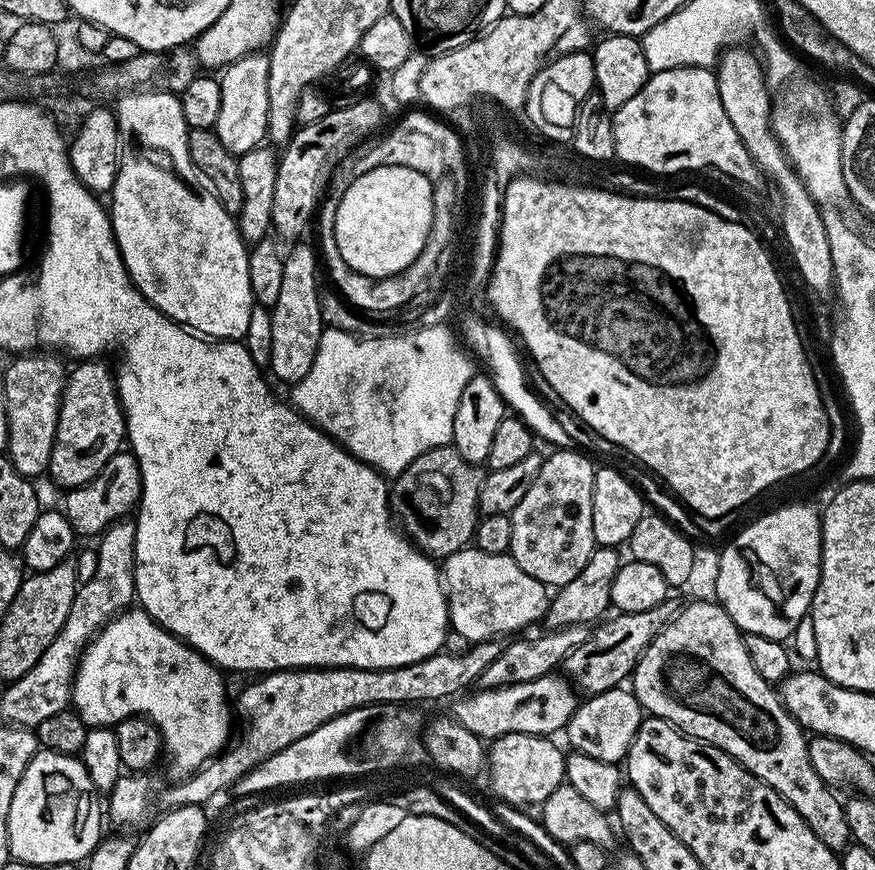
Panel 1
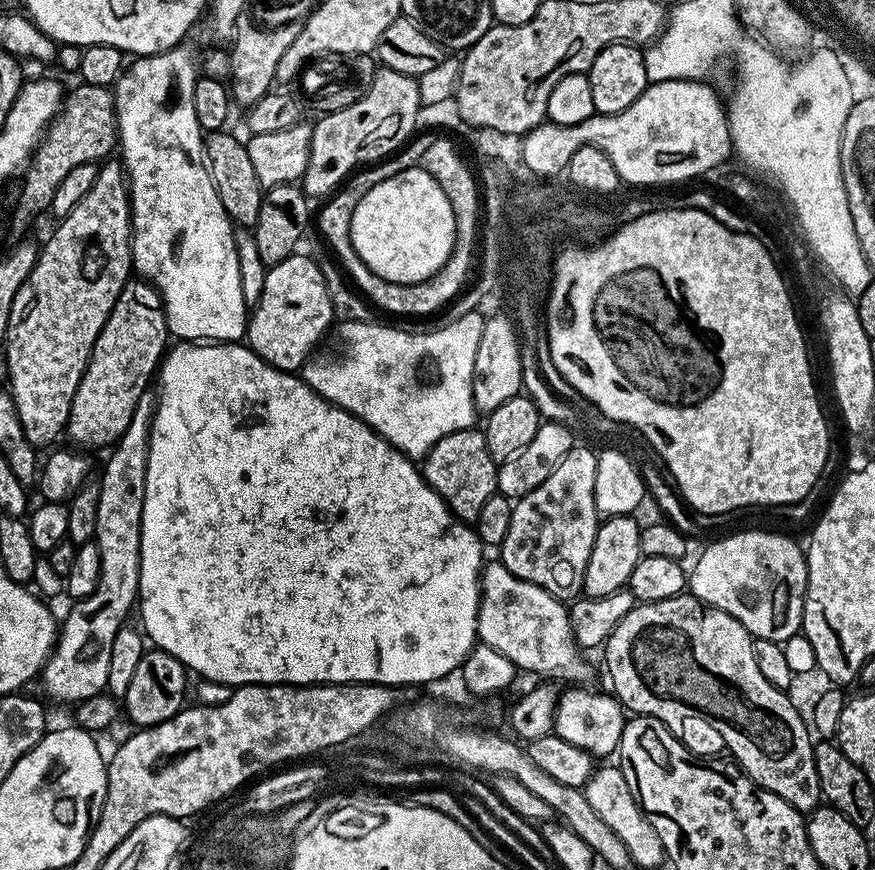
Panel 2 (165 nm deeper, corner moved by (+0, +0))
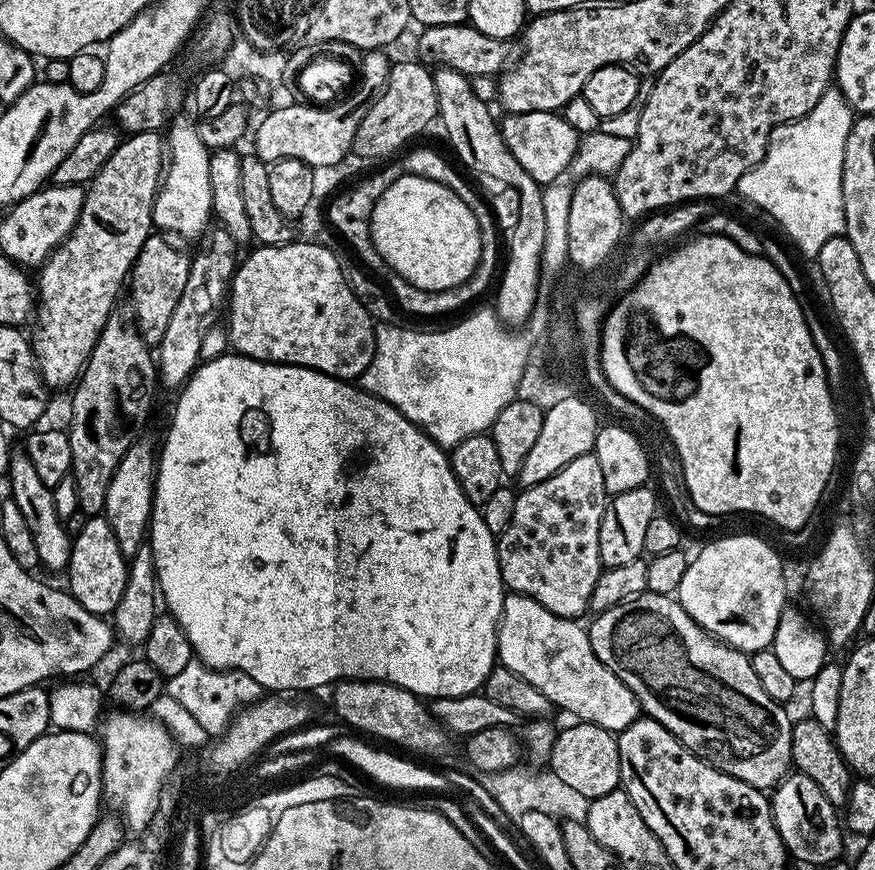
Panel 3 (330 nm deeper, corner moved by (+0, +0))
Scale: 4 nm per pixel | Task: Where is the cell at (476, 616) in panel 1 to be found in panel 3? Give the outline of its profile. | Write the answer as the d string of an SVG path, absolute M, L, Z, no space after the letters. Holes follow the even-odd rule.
M519 594L505 595L500 626L496 629L496 655L503 667L514 670L514 674L526 678L530 686L546 694L553 706L557 709L565 708L577 721L597 724L608 732L619 734L641 715L640 703L622 682L622 678L618 678L618 674L614 674L614 670L606 667L594 654L585 625L546 610L546 606L534 602L534 598Z

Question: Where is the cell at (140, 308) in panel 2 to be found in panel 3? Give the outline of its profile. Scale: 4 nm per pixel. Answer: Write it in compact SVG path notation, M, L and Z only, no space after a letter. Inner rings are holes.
M164 234L148 236L146 242L142 242L142 250L132 264L130 273L130 307L136 317L136 329L149 346L160 345L162 334L166 334L166 325L170 323L170 314L174 314L188 291L186 277L189 276L192 265L189 253L175 248L167 239L171 240Z

